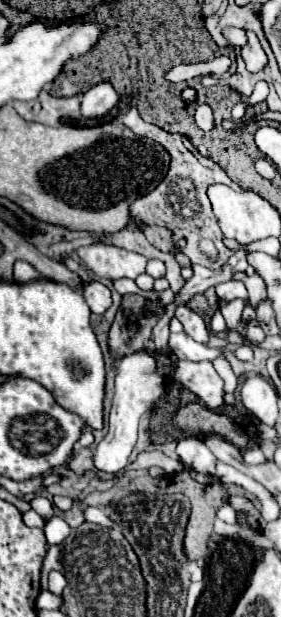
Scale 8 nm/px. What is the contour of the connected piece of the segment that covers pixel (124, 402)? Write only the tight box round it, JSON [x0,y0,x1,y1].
[93,348,165,474]

